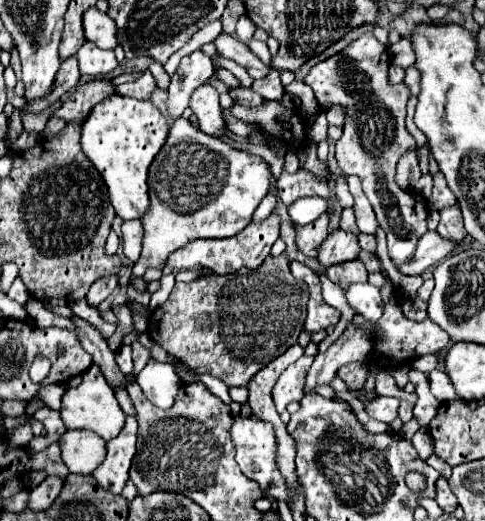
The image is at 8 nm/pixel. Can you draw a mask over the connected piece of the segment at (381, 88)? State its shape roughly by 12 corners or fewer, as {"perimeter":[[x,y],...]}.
{"perimeter":[[373,34],[317,64],[321,106],[345,106],[337,164],[361,180],[389,256],[427,232],[427,204],[395,184],[415,140],[405,84]]}

